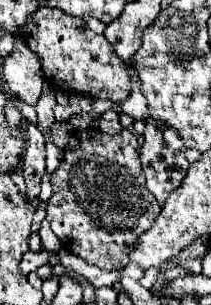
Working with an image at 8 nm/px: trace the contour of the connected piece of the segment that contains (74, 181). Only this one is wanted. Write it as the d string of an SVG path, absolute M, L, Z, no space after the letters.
M94 126L72 132L64 160L50 178L54 194L46 202L46 220L52 232L72 254L82 256L88 264L102 270L124 268L128 264L124 250L132 246L138 234L148 230L160 214L160 204L146 188L140 170L138 147L137 136L126 128L114 136Z

